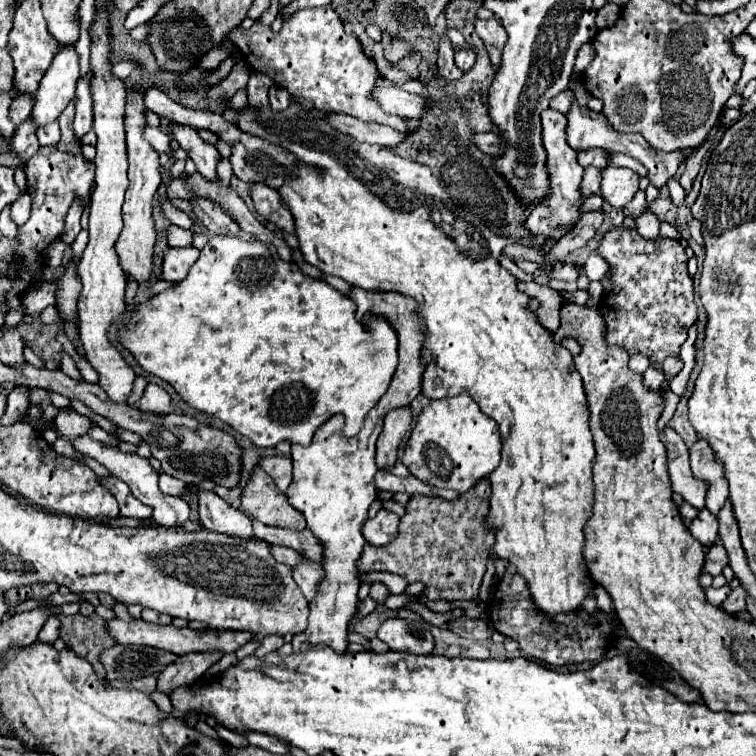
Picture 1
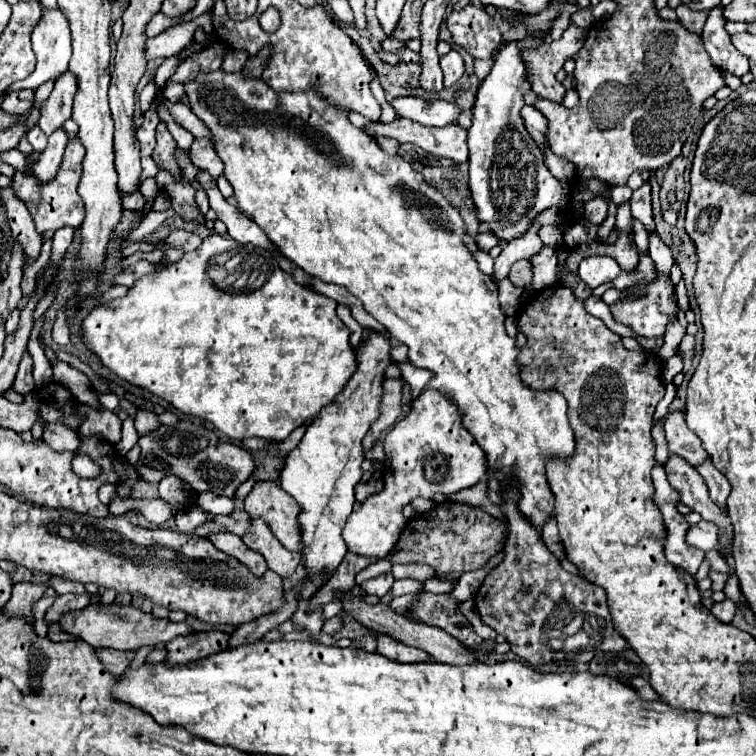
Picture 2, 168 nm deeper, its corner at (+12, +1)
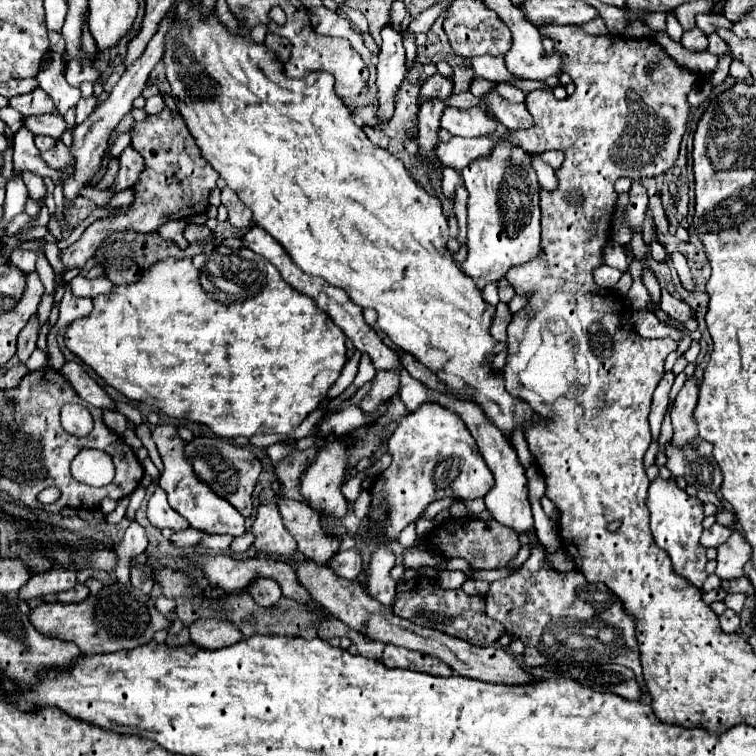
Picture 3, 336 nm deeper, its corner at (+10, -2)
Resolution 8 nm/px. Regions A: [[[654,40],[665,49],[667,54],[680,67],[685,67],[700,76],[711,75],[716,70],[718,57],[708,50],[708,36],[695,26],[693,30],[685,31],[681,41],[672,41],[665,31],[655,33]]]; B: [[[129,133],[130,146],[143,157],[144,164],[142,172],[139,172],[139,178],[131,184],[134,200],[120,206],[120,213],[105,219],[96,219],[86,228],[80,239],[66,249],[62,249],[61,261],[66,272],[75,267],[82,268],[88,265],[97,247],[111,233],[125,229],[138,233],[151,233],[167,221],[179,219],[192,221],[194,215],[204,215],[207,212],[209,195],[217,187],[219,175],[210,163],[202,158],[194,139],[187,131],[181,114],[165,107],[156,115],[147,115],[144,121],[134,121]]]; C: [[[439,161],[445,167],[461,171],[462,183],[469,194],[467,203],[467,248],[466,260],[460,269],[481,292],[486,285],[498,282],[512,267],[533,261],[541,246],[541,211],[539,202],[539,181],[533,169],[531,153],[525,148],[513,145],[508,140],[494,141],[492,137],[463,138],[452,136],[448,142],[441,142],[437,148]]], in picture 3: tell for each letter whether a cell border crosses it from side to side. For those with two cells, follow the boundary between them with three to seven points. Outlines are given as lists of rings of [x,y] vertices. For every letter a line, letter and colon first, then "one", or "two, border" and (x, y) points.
A: two, border (678, 42), (691, 52), (707, 50)
B: one
C: two, border (497, 142), (487, 157), (476, 158), (461, 172)

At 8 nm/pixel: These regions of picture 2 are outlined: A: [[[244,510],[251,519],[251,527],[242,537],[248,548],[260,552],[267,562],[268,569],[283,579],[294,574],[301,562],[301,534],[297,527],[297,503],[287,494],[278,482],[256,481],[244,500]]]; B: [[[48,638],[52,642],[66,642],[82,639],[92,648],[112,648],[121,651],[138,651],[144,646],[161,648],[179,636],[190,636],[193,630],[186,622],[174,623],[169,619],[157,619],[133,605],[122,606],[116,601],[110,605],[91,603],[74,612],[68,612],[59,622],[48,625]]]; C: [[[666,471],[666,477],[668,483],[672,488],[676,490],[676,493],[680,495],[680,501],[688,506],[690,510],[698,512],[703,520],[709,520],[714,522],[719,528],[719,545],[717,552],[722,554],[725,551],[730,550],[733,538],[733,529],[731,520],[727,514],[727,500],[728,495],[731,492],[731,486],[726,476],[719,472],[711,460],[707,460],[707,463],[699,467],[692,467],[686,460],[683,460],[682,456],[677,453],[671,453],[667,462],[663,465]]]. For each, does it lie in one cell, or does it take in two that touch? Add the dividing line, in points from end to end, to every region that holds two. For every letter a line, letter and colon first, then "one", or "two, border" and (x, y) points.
A: two, border (251, 519), (260, 518), (285, 547), (298, 551)
B: two, border (58, 623), (68, 631), (78, 638)
C: two, border (696, 467), (695, 469), (707, 486), (708, 497), (717, 506), (726, 511)

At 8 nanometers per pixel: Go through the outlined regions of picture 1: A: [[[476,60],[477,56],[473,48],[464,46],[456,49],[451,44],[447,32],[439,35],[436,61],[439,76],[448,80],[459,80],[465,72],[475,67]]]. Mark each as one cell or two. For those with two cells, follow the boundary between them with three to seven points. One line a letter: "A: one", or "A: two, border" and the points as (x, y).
A: two, border (456, 49), (454, 51), (454, 63), (464, 72)

